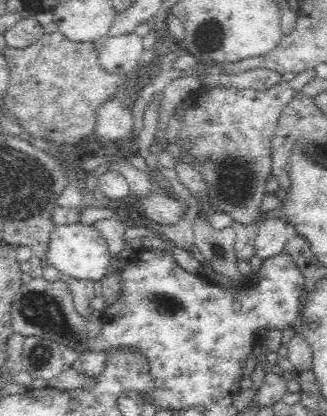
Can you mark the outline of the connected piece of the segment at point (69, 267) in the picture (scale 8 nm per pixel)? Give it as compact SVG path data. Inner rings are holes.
M73 223L70 225L56 226L49 241L49 251L47 251L48 265L53 266L59 275L63 274L75 279L83 279L100 283L102 277L107 275L110 266L110 252L105 239L93 225L82 225Z

